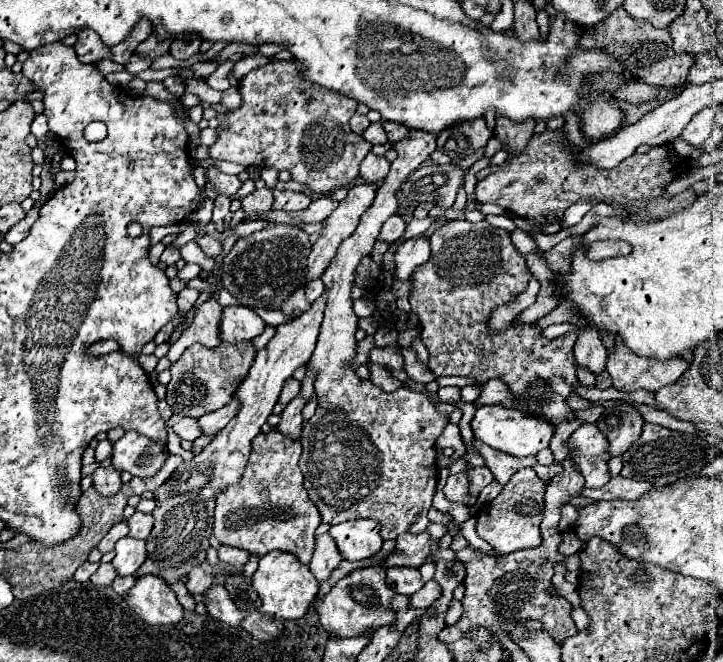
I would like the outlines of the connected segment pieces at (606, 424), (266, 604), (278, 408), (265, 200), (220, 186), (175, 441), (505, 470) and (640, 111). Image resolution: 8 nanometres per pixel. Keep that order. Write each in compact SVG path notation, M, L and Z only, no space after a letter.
M628 404L610 406L604 410L596 426L610 442L610 448L608 448L610 458L624 454L630 448L630 444L640 438L642 424L644 424L644 418L638 414L638 410L634 410Z
M268 552L260 560L258 570L254 572L252 586L262 600L262 612L272 618L278 618L278 620L302 618L318 594L318 582L312 576L310 568L300 564L300 560L296 560L296 556L292 556L288 552Z
M288 378L286 382L284 382L284 388L282 388L282 394L280 394L280 398L278 398L278 402L276 402L276 406L274 406L274 414L280 414L282 410L284 410L284 406L292 400L292 398L296 398L298 394L300 394L300 382L298 380L294 380L294 378Z
M262 188L262 190L254 190L246 198L242 198L242 206L244 206L246 214L250 214L250 212L266 212L268 208L272 208L272 200L274 200L272 190Z
M210 166L206 170L206 180L212 188L216 188L220 194L226 194L226 196L234 196L236 190L240 188L240 180L238 176L230 176L230 174L224 174L224 172L218 172L218 166Z
M166 427L168 433L168 443L167 448L170 454L178 455L182 457L183 460L191 460L194 454L191 451L186 451L181 448L179 436L173 432L172 428Z
M478 444L478 450L480 450L480 456L486 460L486 466L494 474L496 482L500 482L502 486L506 486L508 480L512 478L512 474L516 474L520 468L536 466L536 462L538 462L534 456L516 458L516 456L510 456L504 452L496 452L494 448L488 448L486 444Z
M670 88L669 90L674 91L674 93L671 94L669 92L669 94L663 99L654 100L652 102L644 103L639 106L629 104L625 101L616 100L616 104L618 104L618 106L620 106L620 108L622 108L622 110L624 110L624 114L626 114L626 120L624 121L624 124L622 124L622 128L624 128L624 126L628 126L630 124L636 123L648 111L650 111L654 108L657 108L658 106L662 105L664 102L676 97L676 95L677 95L675 93L677 91L676 88Z

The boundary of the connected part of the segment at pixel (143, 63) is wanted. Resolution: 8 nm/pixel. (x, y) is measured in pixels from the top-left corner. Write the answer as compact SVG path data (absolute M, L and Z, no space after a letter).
M133 54L125 65L125 70L132 75L137 75L138 73L147 70L151 66L152 60L150 58L142 58L137 54Z

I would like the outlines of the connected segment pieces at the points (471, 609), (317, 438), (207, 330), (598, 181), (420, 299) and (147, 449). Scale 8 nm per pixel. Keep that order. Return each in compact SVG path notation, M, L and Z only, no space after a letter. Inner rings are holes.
M564 460L564 472L560 476L554 476L546 488L544 494L544 520L542 520L542 534L544 542L542 546L534 550L518 550L514 554L506 556L490 556L482 550L476 550L472 546L466 546L456 552L456 558L464 562L466 568L466 580L464 580L464 598L462 598L462 618L454 626L446 626L438 638L442 642L456 642L464 632L472 632L472 628L488 628L492 632L492 640L502 646L500 634L508 634L512 640L528 638L530 632L526 630L528 620L536 620L542 624L542 628L556 638L558 644L562 644L568 636L574 636L578 632L570 612L572 606L566 598L550 594L552 588L552 576L554 566L564 564L566 572L578 572L580 560L576 554L564 556L558 552L562 544L562 532L558 528L560 522L560 510L564 504L568 504L572 498L578 496L584 488L584 478L572 468L572 460ZM474 588L474 592L472 592Z
M410 130L410 136L398 144L394 144L394 150L398 152L398 158L392 162L390 174L384 178L384 184L376 190L376 200L372 202L372 208L364 212L360 218L360 224L344 244L340 244L340 252L336 252L336 260L326 268L322 280L324 286L330 288L328 300L326 300L326 312L320 326L320 336L316 342L316 350L308 362L308 366L314 370L314 390L318 398L316 414L304 422L300 444L302 444L302 456L300 456L300 470L304 474L304 488L308 490L310 500L320 510L324 524L340 524L348 520L358 518L372 518L378 520L382 530L382 540L394 540L396 536L404 532L426 532L430 526L430 520L426 518L432 496L436 490L438 470L436 470L436 450L434 442L448 424L448 416L438 414L426 394L416 392L408 386L398 388L396 392L388 394L376 388L368 380L360 380L356 372L352 370L352 360L356 356L356 338L354 332L358 328L358 316L352 310L352 280L356 266L364 256L370 256L372 246L382 230L382 224L396 214L398 202L396 202L396 190L402 186L406 176L414 172L422 162L428 160L428 156L436 150L436 136L422 130Z
M210 296L208 300L204 300L200 306L196 306L194 312L194 320L192 324L182 332L182 336L170 346L168 352L168 360L174 362L176 358L180 358L180 354L190 346L190 344L202 344L208 348L214 348L220 344L218 338L218 324L220 324L220 314L222 314L222 306Z
M546 130L540 136L534 136L524 154L514 156L506 166L496 172L490 172L484 180L476 184L476 198L480 202L496 204L520 218L534 220L536 224L550 224L562 220L564 210L578 200L596 200L618 202L632 208L632 214L642 216L668 216L678 208L684 208L692 202L694 192L686 190L670 200L660 198L664 184L668 184L676 174L682 174L690 168L690 162L680 158L678 152L670 146L656 146L646 154L632 154L622 164L612 170L600 170L592 166L576 166L576 156L564 148L564 132Z
M448 220L430 236L430 248L432 254L428 262L420 264L420 268L414 268L412 272L410 304L412 304L412 312L420 320L420 328L422 328L420 338L430 352L428 368L432 370L432 374L468 376L474 378L476 384L480 386L490 378L500 378L512 390L516 410L528 416L540 416L554 428L562 422L576 420L574 410L568 406L568 398L570 394L576 392L576 384L578 384L576 360L572 356L572 346L576 342L574 332L554 340L546 340L542 332L532 326L514 326L514 328L510 326L500 334L494 336L486 334L486 320L490 316L490 310L518 296L526 288L528 280L532 278L530 270L526 268L524 256L514 248L510 234L486 222L470 224L466 220Z
M126 432L112 450L112 466L126 470L132 476L152 476L166 460L168 452L162 444L148 440L138 432Z

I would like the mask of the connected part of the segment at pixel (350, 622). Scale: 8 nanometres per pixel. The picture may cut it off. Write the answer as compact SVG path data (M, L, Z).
M376 564L354 570L338 580L332 590L316 604L320 624L326 628L326 632L330 632L330 636L364 636L364 632L376 632L376 628L392 624L392 620L396 620L396 612L392 612L392 600L396 592L386 586L384 578L384 564Z

